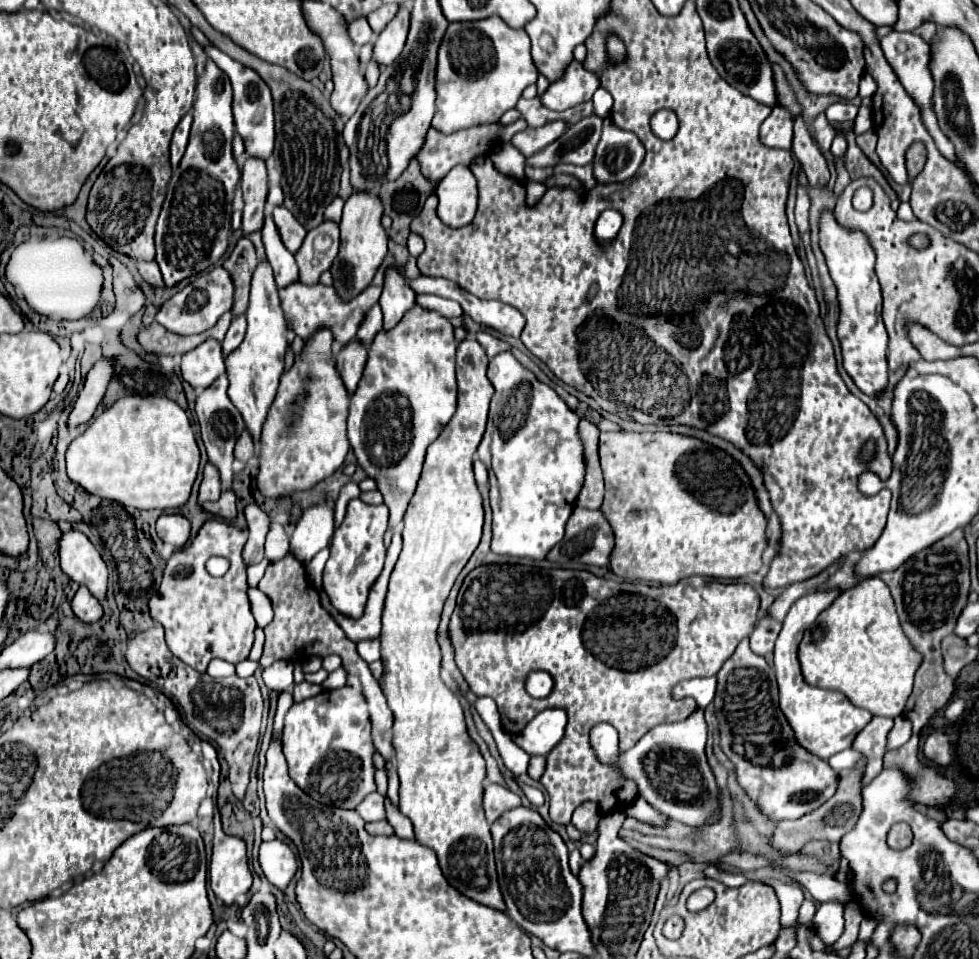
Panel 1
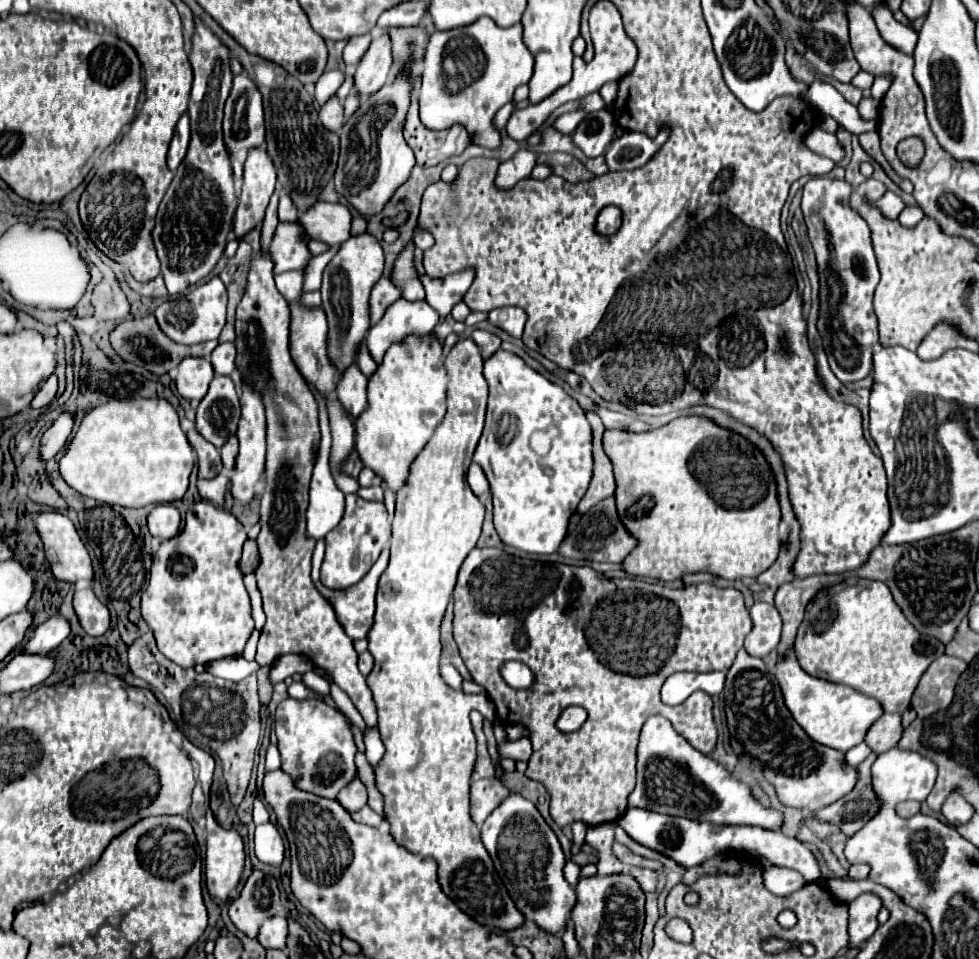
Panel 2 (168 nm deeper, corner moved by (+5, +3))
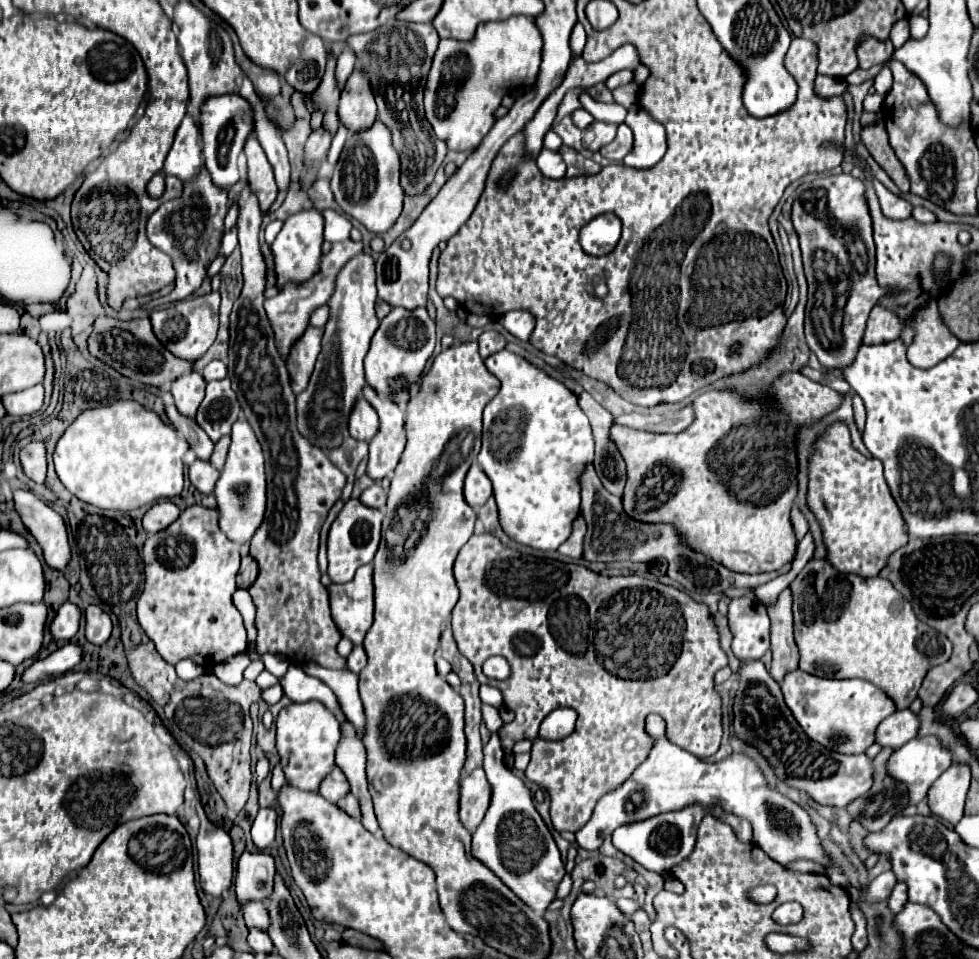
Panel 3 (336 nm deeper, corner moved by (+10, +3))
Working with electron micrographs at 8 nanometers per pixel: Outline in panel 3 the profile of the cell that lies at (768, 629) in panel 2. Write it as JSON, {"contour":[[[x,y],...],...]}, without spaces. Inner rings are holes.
{"contour":[[[750,597],[732,599],[728,621],[734,633],[732,651],[738,659],[760,659],[770,649],[770,617],[762,603]]]}

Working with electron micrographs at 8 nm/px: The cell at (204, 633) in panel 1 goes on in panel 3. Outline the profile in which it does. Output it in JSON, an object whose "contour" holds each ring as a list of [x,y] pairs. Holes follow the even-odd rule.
{"contour":[[[202,505],[186,507],[172,525],[146,539],[142,559],[146,565],[146,583],[138,599],[138,621],[166,663],[176,665],[182,659],[190,659],[200,667],[214,667],[246,649],[246,629],[238,609],[232,603],[240,553],[238,545],[220,531],[216,509]]]}

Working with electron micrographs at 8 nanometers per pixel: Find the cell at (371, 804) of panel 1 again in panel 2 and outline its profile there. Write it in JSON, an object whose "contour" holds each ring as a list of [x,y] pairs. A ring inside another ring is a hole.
{"contour":[[[353,779],[351,783],[347,783],[339,793],[337,793],[337,801],[349,811],[359,811],[365,803],[367,803],[367,789],[361,783],[361,779]]]}

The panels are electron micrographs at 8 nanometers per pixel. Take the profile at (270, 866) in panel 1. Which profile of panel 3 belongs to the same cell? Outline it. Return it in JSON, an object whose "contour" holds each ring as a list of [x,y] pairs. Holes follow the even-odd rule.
{"contour":[[[260,809],[252,823],[252,841],[258,851],[266,851],[274,843],[276,835],[276,811]]]}

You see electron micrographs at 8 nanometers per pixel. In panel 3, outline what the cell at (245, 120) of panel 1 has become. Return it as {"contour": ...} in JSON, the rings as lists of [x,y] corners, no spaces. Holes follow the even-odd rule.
{"contour":[[[238,93],[208,97],[204,101],[202,117],[200,117],[200,121],[202,121],[202,151],[204,151],[206,169],[210,171],[212,181],[222,189],[228,189],[230,185],[234,185],[240,179],[238,155],[242,153],[242,147],[244,147],[248,135],[254,133],[252,115],[254,115],[252,105]]]}

